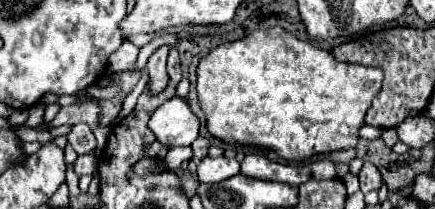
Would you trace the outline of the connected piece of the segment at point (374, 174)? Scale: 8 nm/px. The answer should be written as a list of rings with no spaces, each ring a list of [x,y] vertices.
[[[364,163],[362,171],[358,173],[358,179],[360,179],[360,191],[362,193],[368,193],[372,189],[380,189],[382,187],[382,175],[370,163]]]

